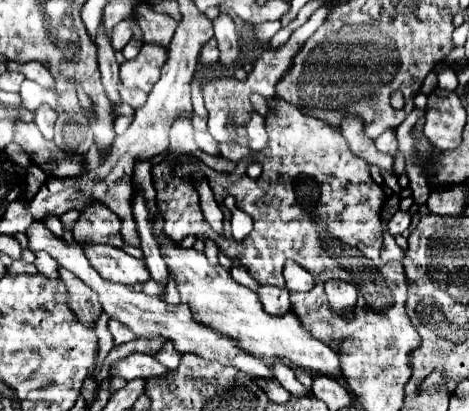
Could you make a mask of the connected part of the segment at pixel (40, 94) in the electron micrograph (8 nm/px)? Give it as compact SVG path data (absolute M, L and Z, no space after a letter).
M24 80L22 82L20 96L22 96L22 106L28 108L30 112L34 112L40 104L48 104L48 106L56 108L56 98L58 98L56 90L42 88L36 82L32 82L32 80Z

